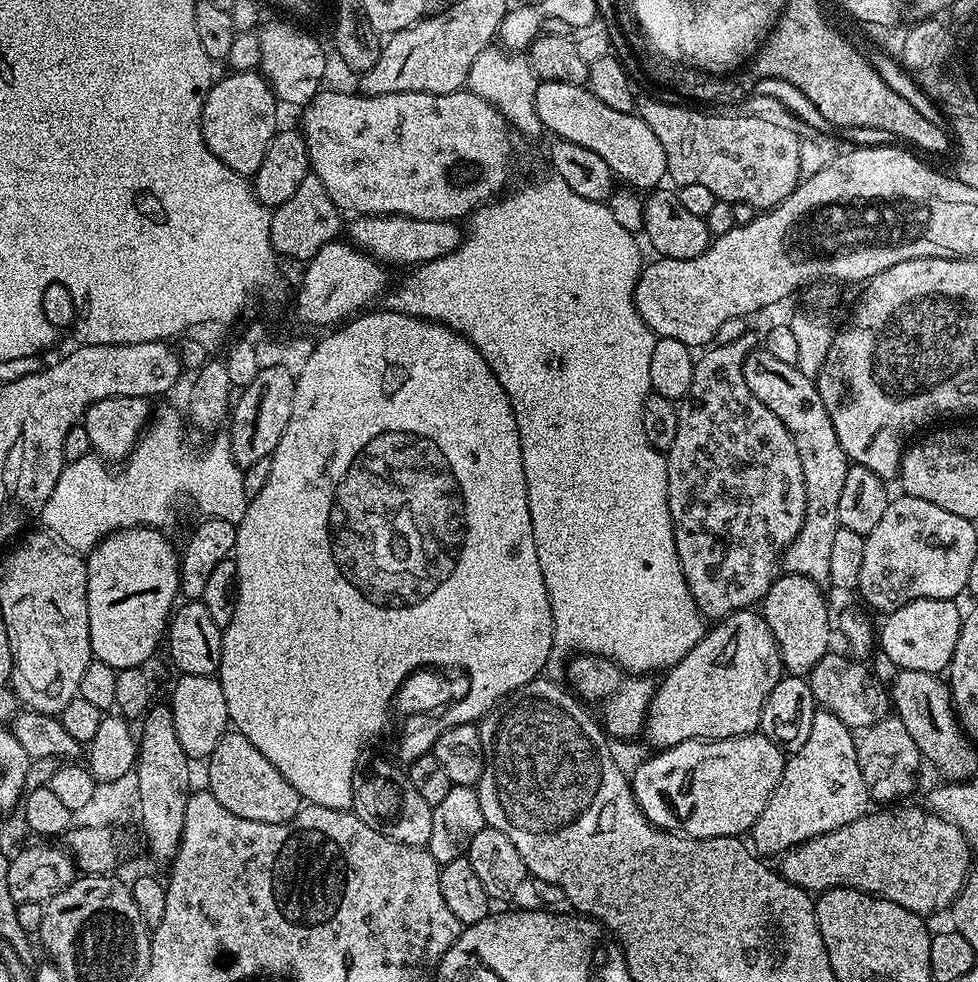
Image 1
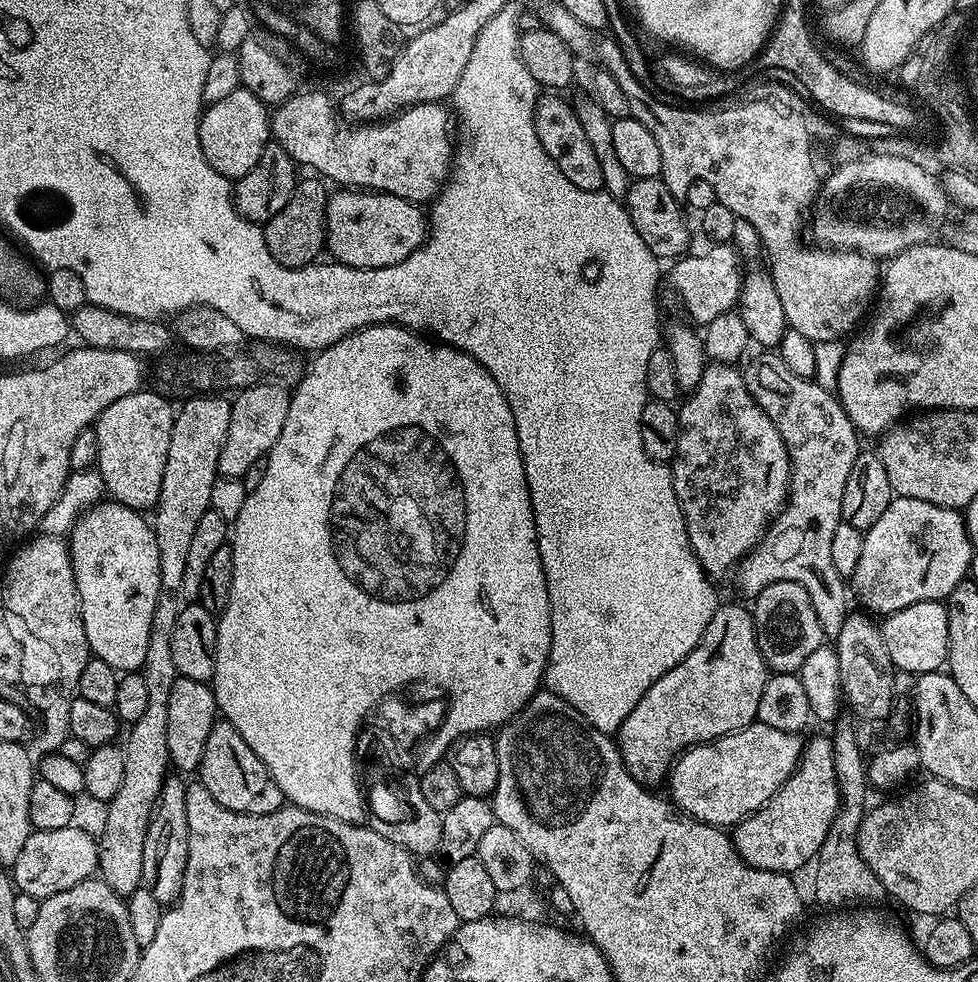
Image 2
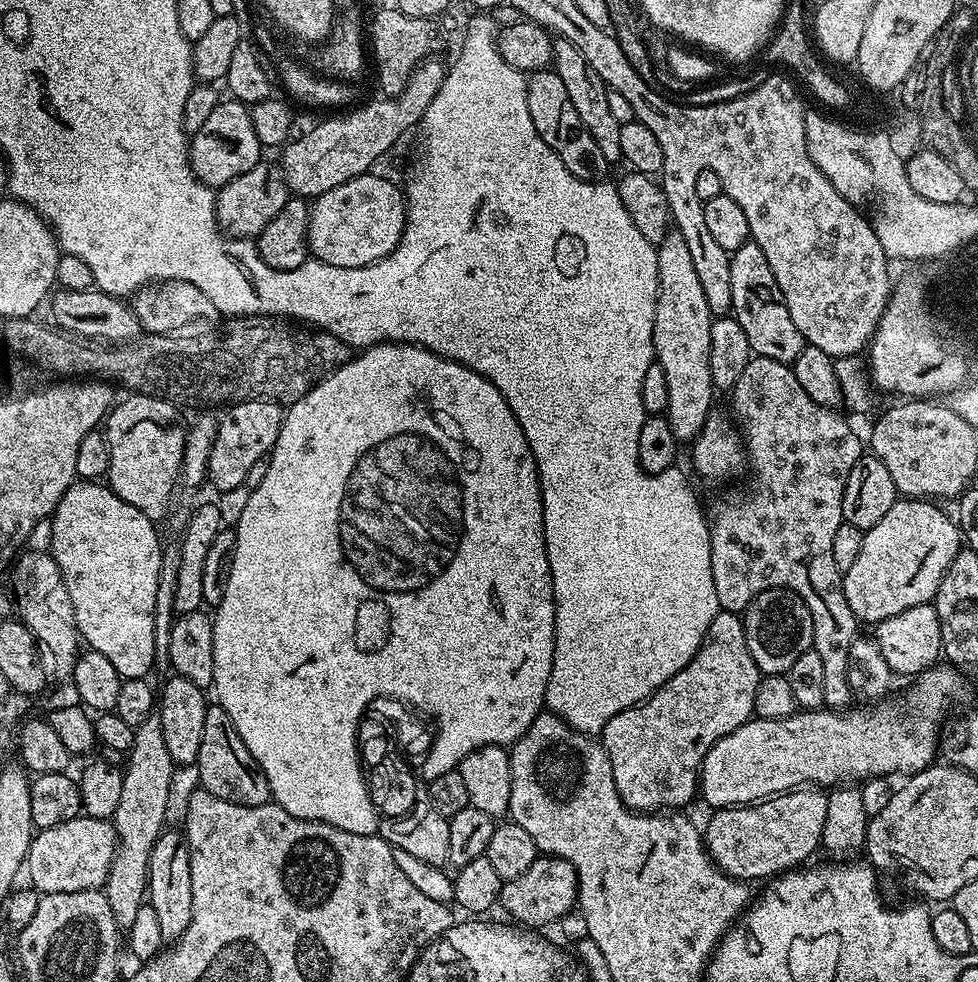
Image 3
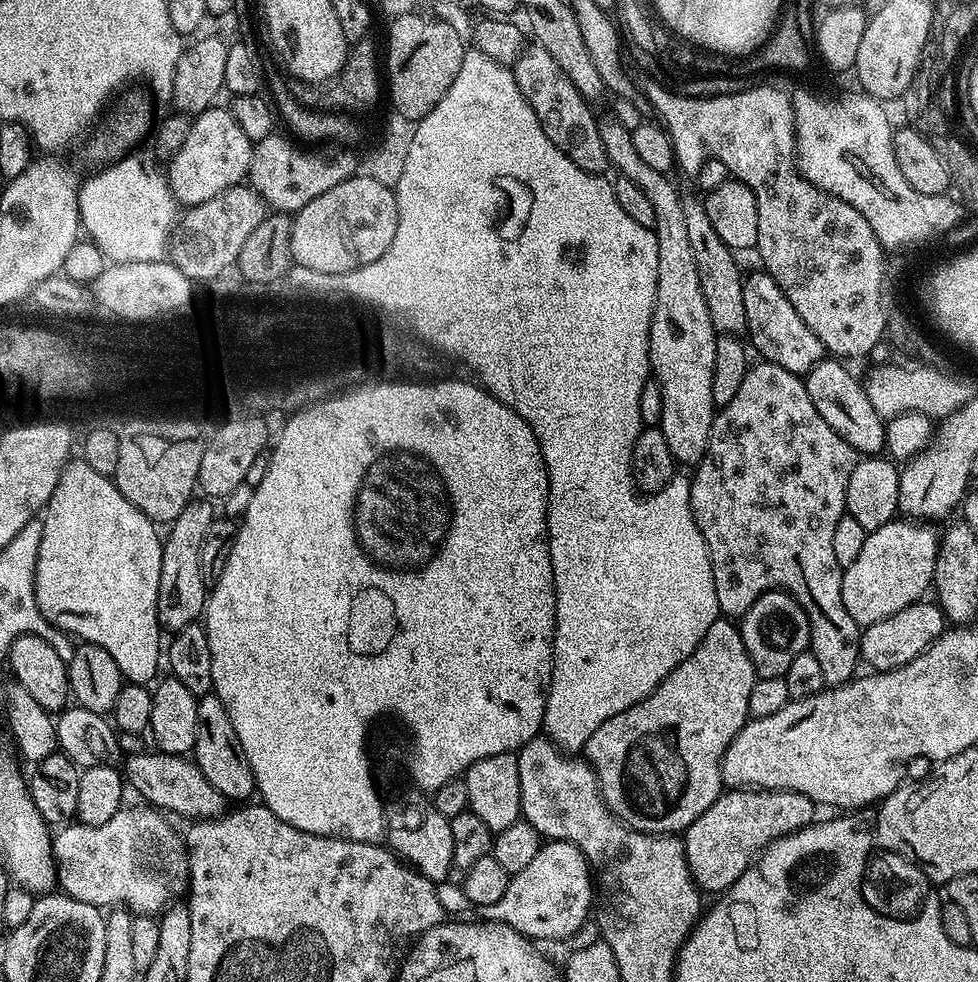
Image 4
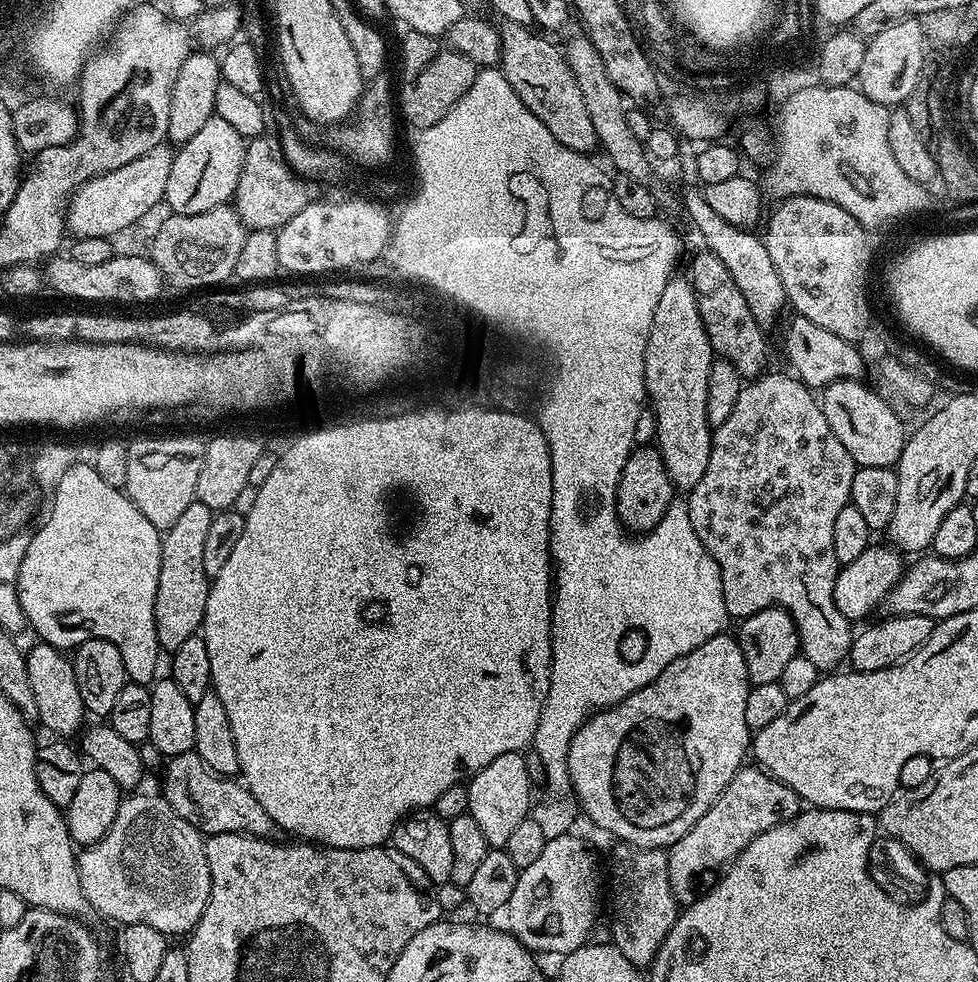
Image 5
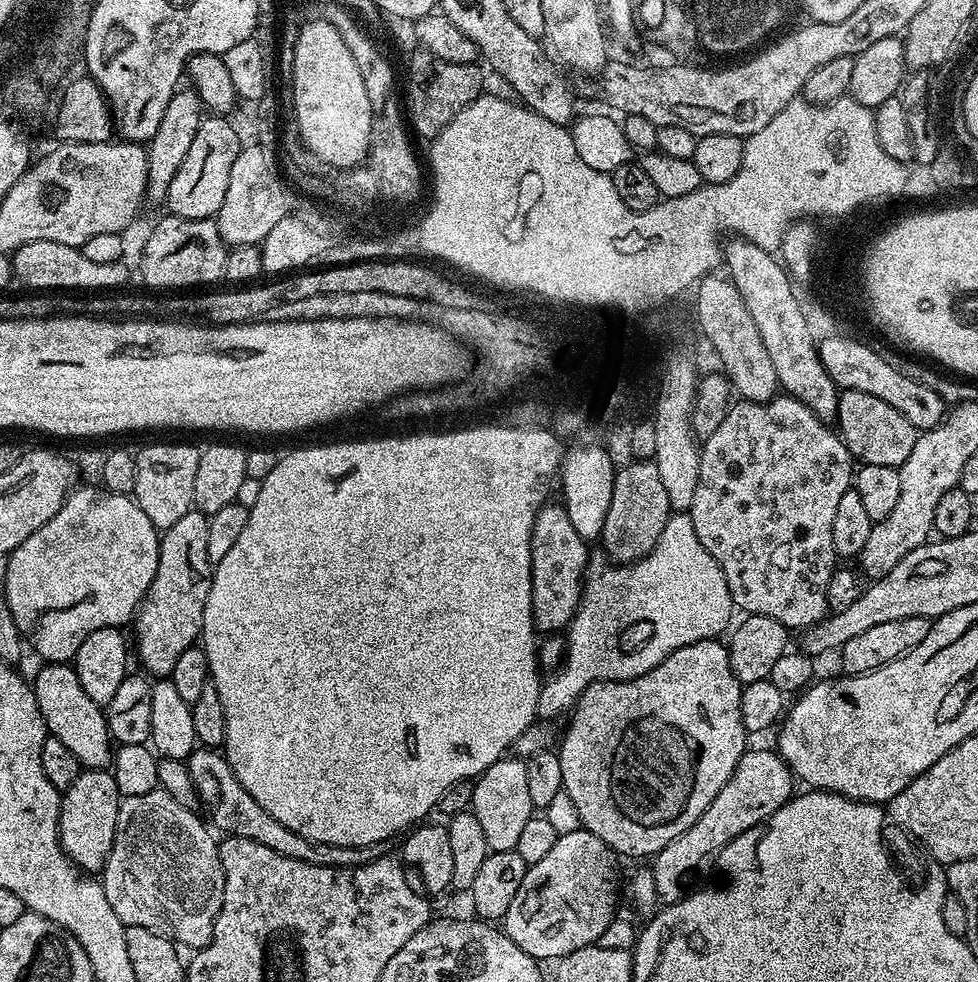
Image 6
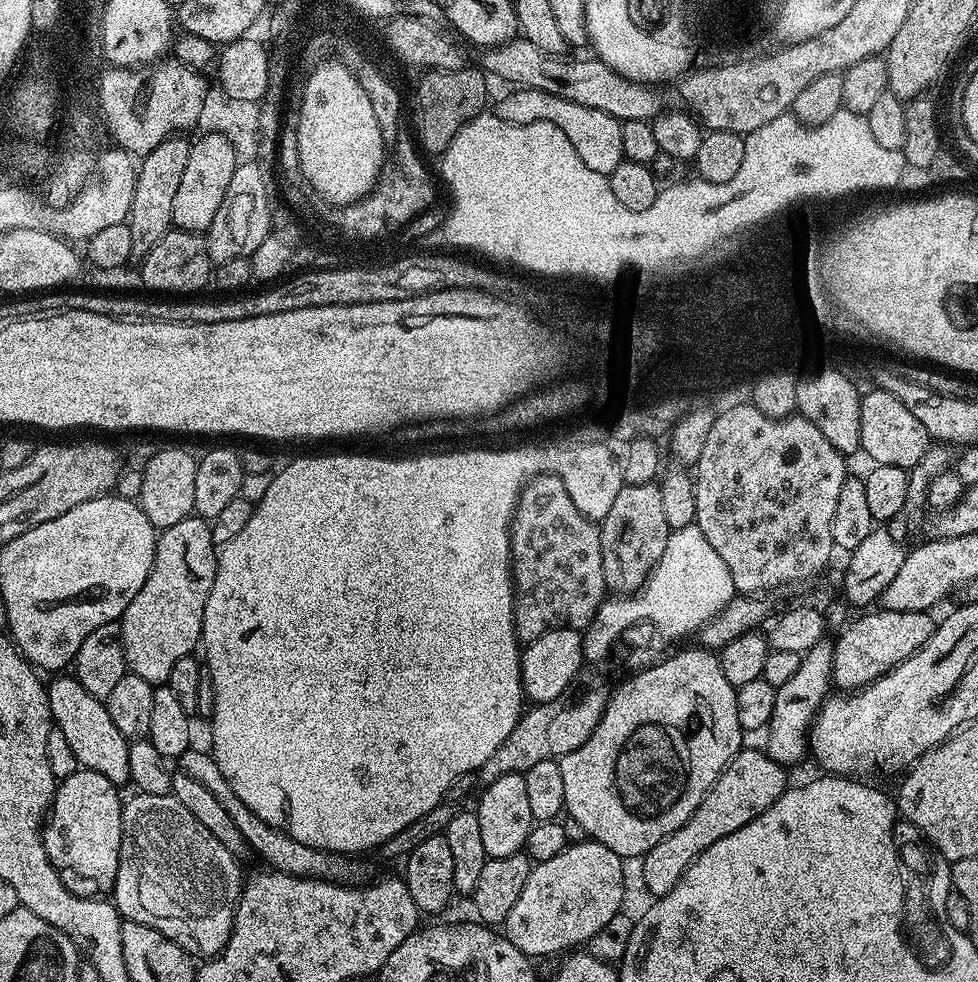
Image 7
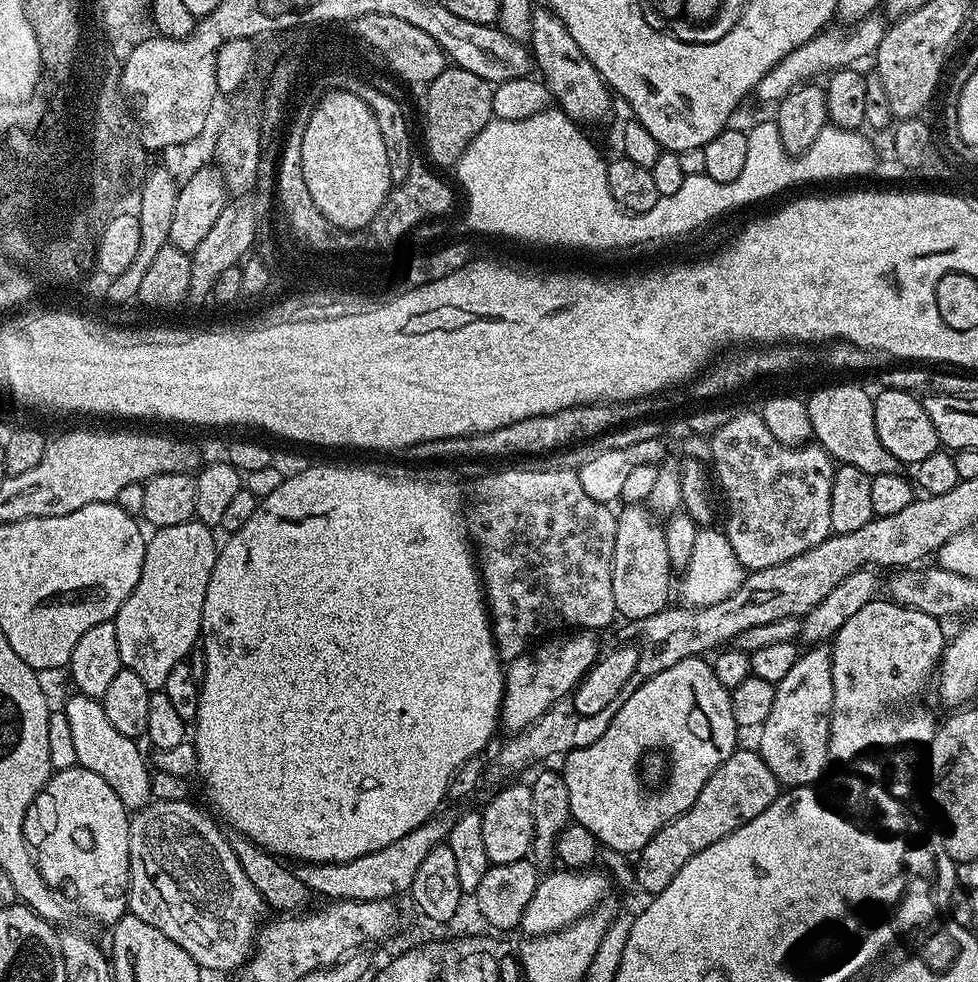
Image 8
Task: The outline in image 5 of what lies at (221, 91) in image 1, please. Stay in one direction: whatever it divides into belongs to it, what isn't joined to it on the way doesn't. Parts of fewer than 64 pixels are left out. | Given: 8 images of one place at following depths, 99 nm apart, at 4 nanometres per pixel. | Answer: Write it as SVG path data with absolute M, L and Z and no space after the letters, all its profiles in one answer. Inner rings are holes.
M213 114L190 142L175 149L163 203L169 204L172 207L169 209L177 216L206 214L206 210L228 204L236 195L245 147L245 137L240 136L230 122L222 122L222 118Z

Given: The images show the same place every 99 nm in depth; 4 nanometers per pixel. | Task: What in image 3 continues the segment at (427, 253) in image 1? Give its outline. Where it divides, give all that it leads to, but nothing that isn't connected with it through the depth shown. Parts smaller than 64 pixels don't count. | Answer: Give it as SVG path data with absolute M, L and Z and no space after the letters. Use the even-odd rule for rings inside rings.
M365 174L311 201L308 250L315 259L330 266L361 268L386 258L404 233L406 196L384 176Z

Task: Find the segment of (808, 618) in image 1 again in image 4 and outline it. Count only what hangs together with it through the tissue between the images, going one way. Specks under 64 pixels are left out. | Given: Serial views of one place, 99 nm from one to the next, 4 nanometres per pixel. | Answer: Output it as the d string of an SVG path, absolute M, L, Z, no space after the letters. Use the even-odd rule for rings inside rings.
M779 590L759 596L754 606L746 610L738 627L746 654L750 654L750 662L759 678L783 677L786 670L790 670L790 662L794 662L798 654L809 651L812 643L812 631L804 607L790 593Z

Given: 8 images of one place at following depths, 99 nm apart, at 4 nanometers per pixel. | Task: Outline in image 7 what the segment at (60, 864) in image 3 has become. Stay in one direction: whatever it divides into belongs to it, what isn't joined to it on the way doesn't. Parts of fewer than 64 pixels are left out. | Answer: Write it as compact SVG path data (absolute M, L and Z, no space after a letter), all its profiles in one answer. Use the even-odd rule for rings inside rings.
M140 792L123 801L122 807L122 838L120 839L120 861L118 862L118 874L114 885L114 903L117 912L120 913L124 920L133 920L134 922L142 922L146 926L150 926L154 930L158 930L166 938L170 938L185 952L193 957L211 958L220 955L220 951L226 946L226 942L232 933L232 919L236 913L236 904L240 901L240 890L242 887L242 875L240 876L240 868L237 857L230 854L230 850L226 850L226 846L222 846L222 842L218 842L218 838L214 838L214 834L210 834L210 830L206 830L206 826L202 826L202 822L198 822L198 818L194 818L194 814L190 814L190 810L186 806L182 806L182 802L178 802L169 794L167 796L155 796L154 794L146 794Z

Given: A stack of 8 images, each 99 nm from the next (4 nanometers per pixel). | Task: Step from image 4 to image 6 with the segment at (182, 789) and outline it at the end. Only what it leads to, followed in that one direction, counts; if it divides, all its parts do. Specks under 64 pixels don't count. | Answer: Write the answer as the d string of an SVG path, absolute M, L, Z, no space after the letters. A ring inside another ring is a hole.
M197 748L188 757L186 763L199 801L202 804L206 803L213 820L211 823L214 826L216 824L223 833L250 838L284 857L308 861L314 865L335 866L335 868L357 868L368 862L377 861L391 851L389 849L392 847L391 843L385 840L364 847L338 847L330 846L328 843L310 842L283 826L272 815L266 813L258 802L254 802L254 798L250 797L249 792L238 782L227 760L217 751Z

